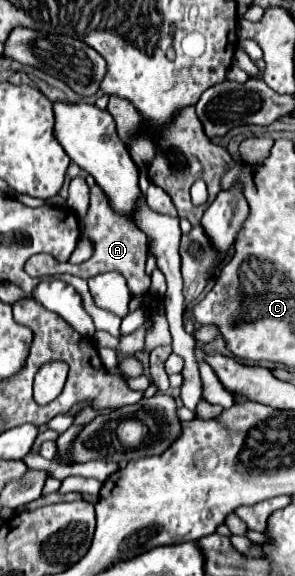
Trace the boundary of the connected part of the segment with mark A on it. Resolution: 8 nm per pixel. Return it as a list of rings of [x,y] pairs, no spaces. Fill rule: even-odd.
[[[90,187],[90,207],[86,213],[86,217],[80,221],[80,229],[92,243],[94,243],[94,255],[80,263],[80,265],[72,265],[72,263],[60,263],[56,259],[52,259],[52,255],[32,255],[26,265],[24,271],[28,275],[48,275],[48,273],[72,273],[78,277],[92,277],[104,271],[118,271],[124,275],[132,295],[142,295],[148,291],[150,287],[150,277],[144,273],[144,265],[146,265],[146,235],[132,225],[132,221],[116,215],[110,207],[108,207],[108,199],[104,199],[102,191],[98,187]]]

